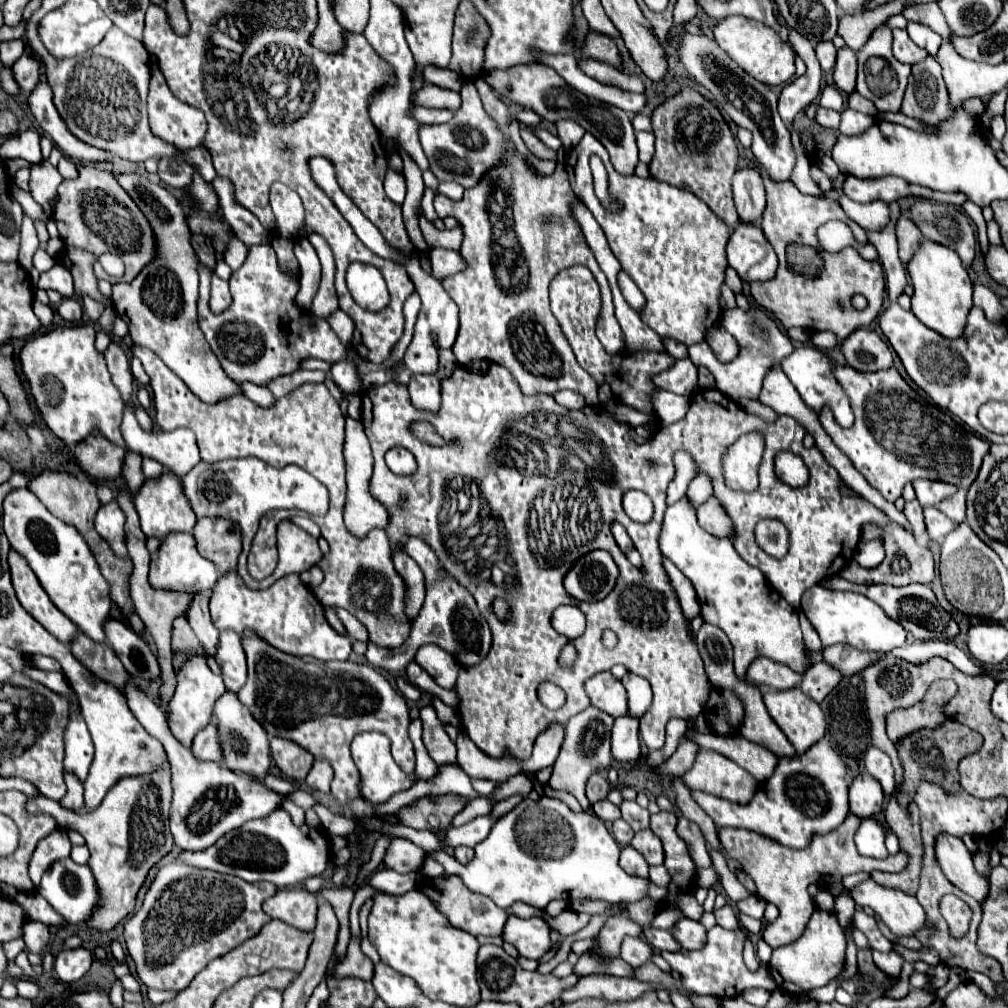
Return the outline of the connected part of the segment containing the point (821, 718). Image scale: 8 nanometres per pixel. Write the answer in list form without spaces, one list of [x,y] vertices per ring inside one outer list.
[[[799,686],[789,690],[767,690],[763,692],[763,702],[769,710],[769,716],[785,732],[789,742],[797,752],[807,750],[827,730],[825,714],[821,706]]]

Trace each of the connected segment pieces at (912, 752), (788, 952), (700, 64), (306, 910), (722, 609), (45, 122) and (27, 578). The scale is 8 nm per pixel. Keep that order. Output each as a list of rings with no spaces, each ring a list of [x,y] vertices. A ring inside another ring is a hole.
[[[947,720],[945,726],[933,728],[933,730],[917,730],[907,734],[905,738],[901,738],[901,742],[897,742],[897,752],[899,752],[899,760],[903,764],[903,782],[901,786],[895,788],[895,798],[897,804],[901,808],[907,808],[907,804],[913,800],[915,788],[921,780],[929,780],[929,782],[937,782],[941,786],[945,786],[945,790],[953,792],[959,788],[959,774],[957,774],[957,762],[967,756],[967,754],[975,754],[979,752],[983,744],[983,738],[979,732],[963,726],[957,720]]]
[[[815,910],[807,928],[805,928],[805,932],[795,942],[779,946],[779,948],[773,950],[769,970],[771,970],[777,986],[779,986],[779,976],[781,976],[783,982],[793,984],[795,990],[809,992],[813,988],[825,986],[827,982],[831,982],[841,972],[845,961],[846,946],[845,932],[839,926],[837,916],[833,912]],[[813,940],[815,940],[815,944],[813,944]],[[813,946],[815,946],[815,952],[813,952]]]
[[[683,34],[679,44],[679,62],[685,70],[711,92],[711,100],[717,102],[721,112],[729,116],[737,126],[749,128],[753,132],[753,154],[765,168],[773,182],[791,182],[791,172],[797,162],[797,152],[791,142],[791,134],[785,128],[777,112],[777,94],[759,80],[743,72],[719,46],[715,40],[703,36]]]
[[[285,888],[263,902],[263,910],[301,932],[315,930],[317,914],[317,894],[305,888]]]
[[[687,498],[667,508],[659,534],[659,546],[663,556],[673,560],[673,564],[693,582],[701,604],[701,616],[729,636],[735,648],[735,674],[739,678],[745,678],[747,666],[757,656],[773,658],[795,672],[805,670],[799,620],[793,606],[789,606],[781,594],[769,586],[761,570],[747,564],[735,552],[729,540],[717,538],[697,524],[695,510]]]
[[[39,82],[27,100],[33,118],[45,130],[45,134],[71,158],[77,158],[81,162],[107,160],[107,154],[103,150],[85,146],[81,140],[73,138],[73,134],[69,134],[69,130],[65,130],[65,122],[61,122],[61,116],[57,114],[51,98],[53,98],[53,92],[51,92],[49,84]]]
[[[13,548],[9,550],[9,568],[11,568],[11,578],[13,586],[17,592],[17,598],[21,606],[55,638],[61,642],[69,644],[71,638],[77,632],[77,626],[69,622],[55,606],[49,602],[49,596],[45,594],[43,586],[37,582],[33,570],[29,570],[29,564],[25,564],[25,558],[17,554]]]

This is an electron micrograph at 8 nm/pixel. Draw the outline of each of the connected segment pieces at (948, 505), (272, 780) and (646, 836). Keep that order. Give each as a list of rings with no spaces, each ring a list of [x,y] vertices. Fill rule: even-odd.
[[[961,488],[953,496],[941,500],[937,510],[941,510],[945,516],[949,516],[955,524],[961,524],[965,520],[965,490]]]
[[[267,774],[267,778],[263,780],[263,784],[269,786],[271,790],[275,790],[275,792],[281,792],[281,794],[287,794],[287,792],[293,792],[295,790],[295,784],[289,782],[283,776],[271,776],[271,774]]]
[[[649,828],[637,832],[633,836],[633,840],[631,840],[631,846],[647,860],[649,866],[663,864],[663,846],[661,846],[661,840]]]

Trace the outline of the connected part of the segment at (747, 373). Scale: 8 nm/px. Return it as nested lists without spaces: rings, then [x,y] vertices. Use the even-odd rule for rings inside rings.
[[[755,306],[749,310],[741,310],[741,308],[725,310],[721,320],[723,320],[723,328],[737,340],[739,356],[727,364],[717,362],[709,345],[702,341],[688,347],[688,357],[693,360],[695,366],[709,368],[709,372],[717,380],[717,390],[721,390],[731,400],[759,398],[767,372],[771,372],[775,366],[781,366],[783,358],[787,358],[795,350],[795,344],[791,342],[787,332],[779,328],[777,320],[769,312],[765,312],[761,306]]]

